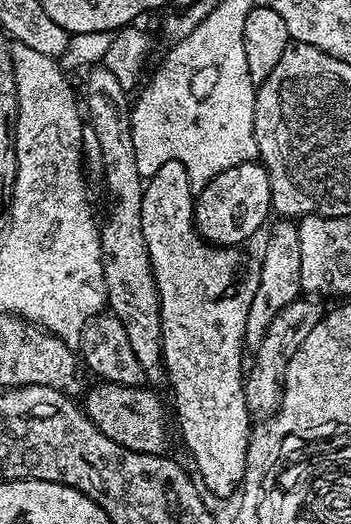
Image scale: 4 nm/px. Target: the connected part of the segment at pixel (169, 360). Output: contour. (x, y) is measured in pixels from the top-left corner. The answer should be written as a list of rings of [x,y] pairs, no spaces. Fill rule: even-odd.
[[[167,162],[154,172],[154,176],[147,179],[144,184],[144,195],[142,196],[142,236],[146,236],[146,248],[152,265],[152,275],[158,288],[160,297],[160,324],[162,326],[162,356],[164,357],[164,372],[167,385],[172,385],[172,402],[176,405],[176,414],[180,417],[180,434],[184,437],[184,446],[192,453],[192,462],[196,465],[195,473],[200,473],[199,481],[204,481],[203,489],[209,495],[217,494],[224,498],[227,494],[235,495],[238,487],[244,481],[246,472],[246,452],[250,441],[250,415],[246,408],[246,396],[244,395],[244,375],[246,373],[246,362],[244,366],[244,350],[246,343],[244,333],[246,332],[246,312],[250,312],[250,303],[254,300],[254,292],[258,292],[258,280],[260,279],[260,262],[252,259],[250,255],[243,254],[243,249],[234,246],[214,246],[211,242],[204,241],[196,230],[196,222],[192,218],[194,209],[194,198],[190,193],[180,194],[180,182],[182,186],[182,171],[176,162]]]

